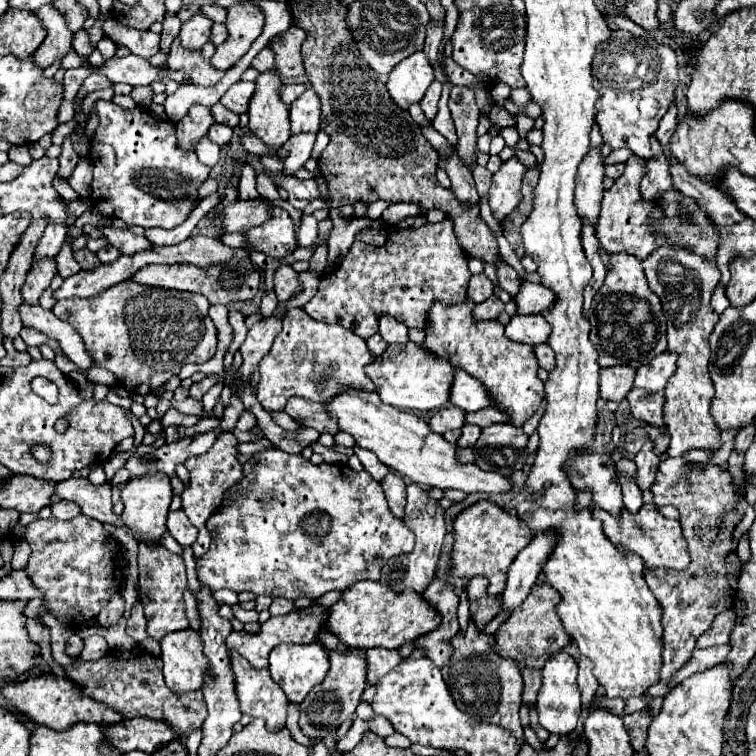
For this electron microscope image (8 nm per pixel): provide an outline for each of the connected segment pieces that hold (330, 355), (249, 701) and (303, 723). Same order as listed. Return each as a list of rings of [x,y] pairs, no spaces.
[[[291,308],[271,352],[259,362],[261,378],[257,384],[257,400],[267,412],[281,412],[293,396],[325,404],[347,390],[375,392],[375,384],[365,374],[365,366],[373,360],[375,356],[369,352],[365,340],[351,330],[339,324],[315,322],[301,308]]]
[[[229,650],[229,658],[231,658],[233,676],[235,676],[235,694],[237,694],[237,700],[239,700],[241,714],[251,714],[253,718],[265,718],[267,730],[283,728],[285,726],[285,718],[287,718],[287,704],[289,704],[289,700],[283,694],[283,690],[279,690],[279,686],[271,680],[269,670],[253,668],[235,650]]]
[[[347,650],[347,652],[329,652],[331,668],[325,676],[323,682],[319,682],[307,698],[301,702],[301,716],[299,716],[299,726],[305,736],[311,740],[315,738],[325,738],[327,734],[335,736],[337,728],[355,714],[357,704],[361,702],[361,694],[367,688],[367,660],[359,650]]]

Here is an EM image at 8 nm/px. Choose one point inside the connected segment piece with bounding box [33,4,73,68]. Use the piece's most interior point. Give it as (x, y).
(57, 43)

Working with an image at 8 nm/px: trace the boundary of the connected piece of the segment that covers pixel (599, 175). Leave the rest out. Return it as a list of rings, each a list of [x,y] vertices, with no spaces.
[[[591,148],[583,162],[579,164],[577,180],[575,180],[575,206],[579,216],[585,216],[597,222],[599,204],[603,198],[603,178],[605,178],[605,164],[601,156],[601,148]]]

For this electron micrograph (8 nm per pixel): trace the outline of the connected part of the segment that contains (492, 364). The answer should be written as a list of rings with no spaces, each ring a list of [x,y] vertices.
[[[469,298],[453,306],[433,302],[427,312],[425,346],[433,352],[445,354],[445,358],[449,358],[453,364],[469,372],[473,378],[481,380],[487,386],[493,404],[511,414],[511,424],[523,426],[523,422],[537,412],[545,394],[543,382],[537,378],[539,366],[535,352],[527,344],[505,338],[505,326],[499,320],[475,320],[473,308],[475,302]]]

